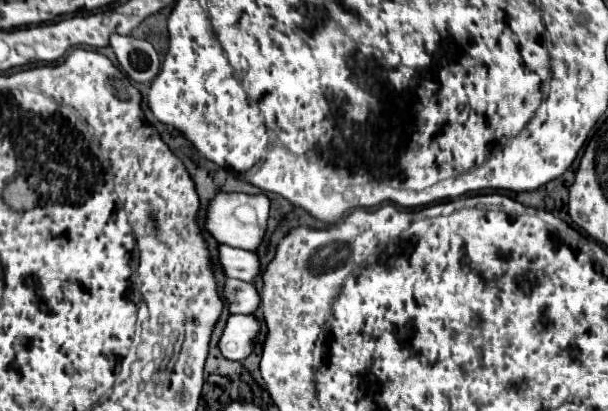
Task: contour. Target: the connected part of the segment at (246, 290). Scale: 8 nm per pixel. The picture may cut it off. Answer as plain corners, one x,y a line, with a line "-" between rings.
226,279
222,295
230,313
254,313
260,303
256,287
238,279

